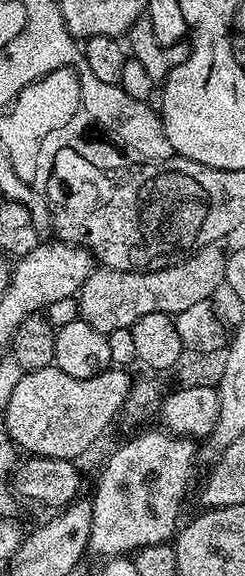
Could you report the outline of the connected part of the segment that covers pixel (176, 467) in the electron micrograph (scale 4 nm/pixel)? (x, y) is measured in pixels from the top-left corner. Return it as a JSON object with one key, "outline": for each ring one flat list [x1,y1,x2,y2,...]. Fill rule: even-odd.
{"outline":[[164,430,141,432,121,444,109,456,101,477,97,480,97,489,91,493,90,553,100,558,125,558,136,553,139,548,164,544,174,539,178,531,177,519,181,516,181,503,185,500,185,491,189,488,189,479,193,476,193,459,197,448,192,439,175,436]]}

